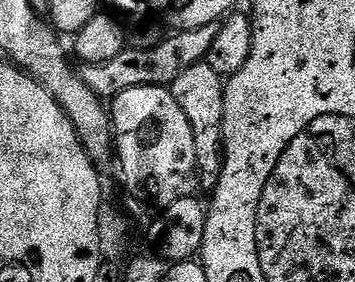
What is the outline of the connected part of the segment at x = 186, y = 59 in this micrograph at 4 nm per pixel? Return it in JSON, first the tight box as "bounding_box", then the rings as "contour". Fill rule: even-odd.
{"bounding_box":[79,26,213,100],"contour":[[[204,26],[194,30],[177,30],[173,35],[162,37],[155,48],[139,48],[138,50],[126,48],[115,56],[115,60],[107,60],[107,64],[82,65],[79,73],[83,84],[95,92],[102,100],[112,100],[119,96],[119,92],[127,92],[131,88],[143,88],[144,86],[172,87],[173,82],[180,74],[187,72],[195,64],[206,61],[211,52],[213,26]]]}

